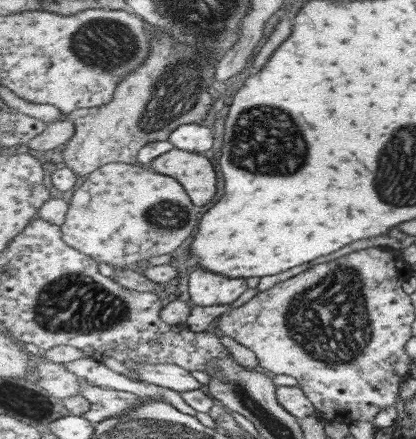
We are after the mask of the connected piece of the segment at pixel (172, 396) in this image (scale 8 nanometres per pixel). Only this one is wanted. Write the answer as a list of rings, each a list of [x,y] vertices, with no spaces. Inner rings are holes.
[[[82,358],[70,363],[64,364],[70,372],[76,373],[82,379],[94,386],[102,386],[122,392],[131,392],[138,396],[151,396],[151,398],[163,398],[166,402],[173,404],[178,410],[186,414],[196,416],[196,409],[192,408],[182,396],[181,392],[164,388],[157,384],[150,384],[144,381],[137,381],[125,374],[120,374],[108,368],[106,364],[94,360],[94,358]]]

